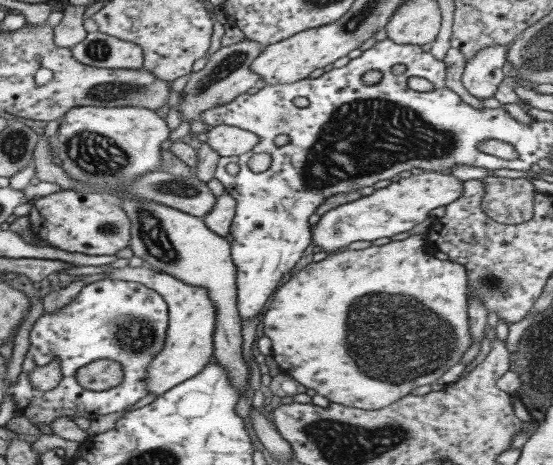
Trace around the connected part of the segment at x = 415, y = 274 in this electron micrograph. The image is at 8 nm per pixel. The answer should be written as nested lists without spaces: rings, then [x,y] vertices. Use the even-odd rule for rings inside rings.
[[[418,233],[412,235],[404,241],[391,241],[386,245],[372,245],[360,251],[344,249],[340,252],[328,255],[322,261],[311,262],[298,273],[295,273],[290,280],[282,283],[280,287],[271,295],[274,297],[264,313],[264,335],[271,339],[271,355],[279,365],[282,373],[293,377],[300,385],[314,389],[318,395],[327,397],[331,403],[339,403],[346,407],[356,407],[365,410],[378,410],[389,406],[392,402],[398,401],[401,397],[410,394],[413,389],[420,385],[431,385],[440,379],[450,367],[459,363],[462,355],[468,351],[473,339],[470,331],[470,319],[468,319],[469,288],[467,269],[459,263],[450,260],[440,260],[430,256],[422,250],[426,243],[426,234]],[[370,293],[370,321],[368,321],[368,311],[364,303]]]

